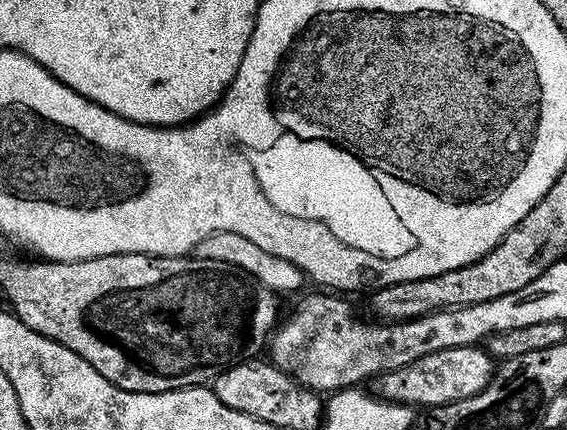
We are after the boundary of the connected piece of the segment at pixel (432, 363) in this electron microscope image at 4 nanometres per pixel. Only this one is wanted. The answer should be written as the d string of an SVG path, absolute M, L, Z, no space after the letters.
M479 345L453 347L445 351L433 351L433 355L425 355L397 371L389 371L378 378L378 392L382 400L394 401L396 405L412 407L434 407L447 405L451 401L469 399L469 395L477 395L491 381L491 374L497 368L486 348Z

